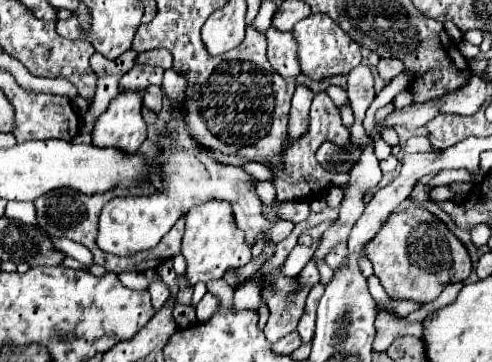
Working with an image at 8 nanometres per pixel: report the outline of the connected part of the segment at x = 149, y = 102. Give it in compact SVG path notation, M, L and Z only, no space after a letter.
M149 87L149 89L145 89L143 103L145 103L145 107L149 111L159 113L161 107L163 107L163 91L161 91L161 87Z

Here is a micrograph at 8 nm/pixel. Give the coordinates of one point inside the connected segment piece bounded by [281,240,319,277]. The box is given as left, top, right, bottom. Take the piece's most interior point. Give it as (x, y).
(301, 254)

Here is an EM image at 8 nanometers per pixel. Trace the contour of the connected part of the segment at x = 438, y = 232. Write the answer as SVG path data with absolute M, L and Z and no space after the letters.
M409 207L405 211L393 213L393 217L389 217L383 223L383 229L379 229L379 233L367 243L367 259L373 263L375 275L379 277L381 285L385 287L391 299L413 299L419 303L433 301L435 297L439 297L445 285L465 281L473 271L467 247L447 229L447 225L441 219L437 219L423 207Z

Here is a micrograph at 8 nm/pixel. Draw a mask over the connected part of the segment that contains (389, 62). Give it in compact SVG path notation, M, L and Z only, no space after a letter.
M381 59L377 65L377 71L385 79L393 79L397 73L403 71L403 61L399 59Z

